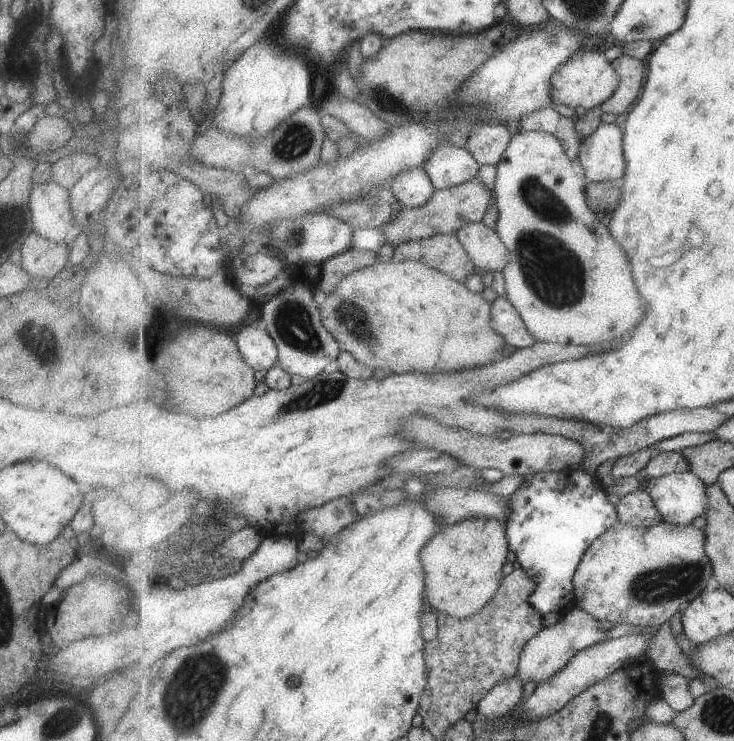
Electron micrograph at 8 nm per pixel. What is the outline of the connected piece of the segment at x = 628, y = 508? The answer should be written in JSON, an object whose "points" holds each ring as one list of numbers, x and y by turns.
{"points":[[636,490,623,496,617,505,619,520,637,528,649,528,663,523,665,518,657,510,653,497,645,490]]}

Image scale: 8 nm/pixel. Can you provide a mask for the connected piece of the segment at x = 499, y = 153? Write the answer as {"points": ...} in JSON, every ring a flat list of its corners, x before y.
{"points":[[480,123,471,132,466,147,481,166,495,165,497,167,503,160,512,138,513,136,511,136,506,124]]}

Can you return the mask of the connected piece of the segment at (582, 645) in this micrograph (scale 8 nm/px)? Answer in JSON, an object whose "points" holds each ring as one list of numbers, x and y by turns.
{"points":[[574,608,570,613,567,613,561,620,552,626,545,627,541,632,528,642,523,654,521,654,519,670,516,672,517,678,521,682,535,682,535,685,551,680,555,674,559,674,573,656,587,647,591,647,599,643,603,639,606,631,598,628,597,618,591,616,585,609]]}

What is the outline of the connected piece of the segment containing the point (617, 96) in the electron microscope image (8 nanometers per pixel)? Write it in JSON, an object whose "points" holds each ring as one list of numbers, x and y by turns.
{"points":[[621,54,612,63,619,78,622,78,621,86,600,106,600,109,606,114,618,116,628,113,642,95,646,83,645,76,648,76,648,63,644,60,635,60,626,54]]}

